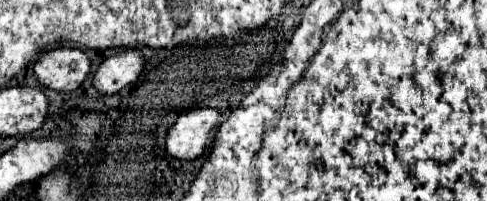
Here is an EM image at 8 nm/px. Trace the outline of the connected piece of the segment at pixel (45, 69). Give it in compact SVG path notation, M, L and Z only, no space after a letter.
M58 47L42 53L34 65L38 81L56 91L74 91L90 73L90 57L76 47Z

